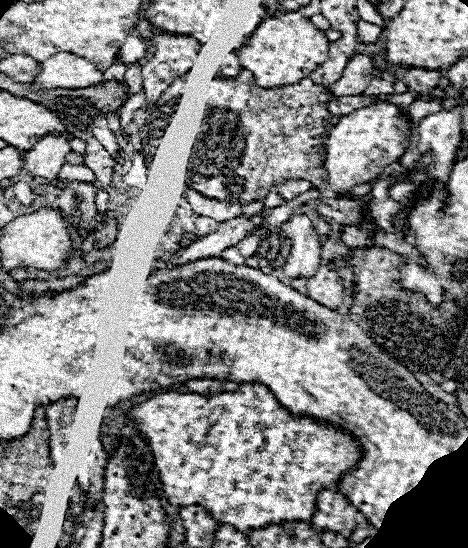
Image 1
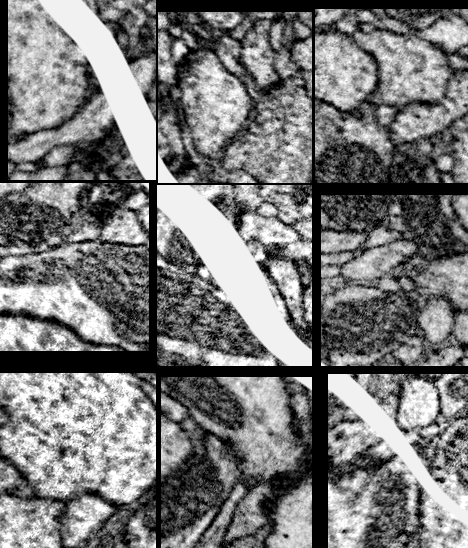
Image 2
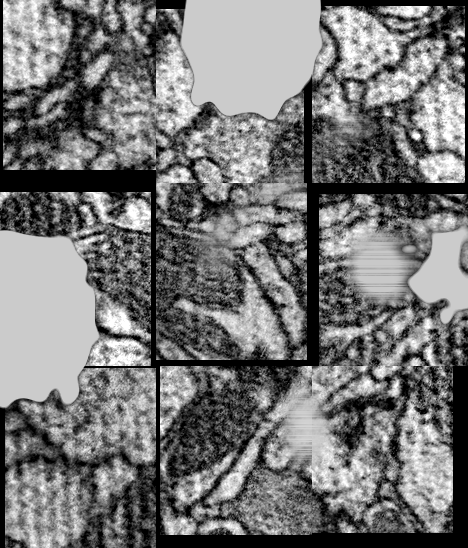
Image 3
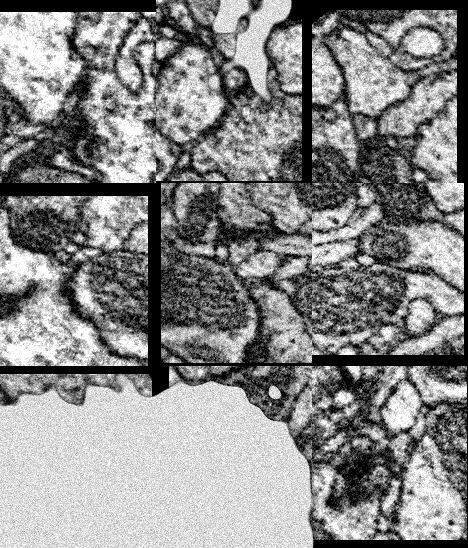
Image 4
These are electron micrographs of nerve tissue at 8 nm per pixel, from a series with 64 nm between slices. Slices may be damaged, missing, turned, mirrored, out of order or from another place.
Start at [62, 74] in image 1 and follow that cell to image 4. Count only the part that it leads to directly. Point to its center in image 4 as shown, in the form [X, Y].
[450, 190]

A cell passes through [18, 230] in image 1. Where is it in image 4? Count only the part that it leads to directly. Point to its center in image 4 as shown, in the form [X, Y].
[400, 415]

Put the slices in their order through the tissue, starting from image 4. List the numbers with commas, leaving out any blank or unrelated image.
4, 3, 2, 1

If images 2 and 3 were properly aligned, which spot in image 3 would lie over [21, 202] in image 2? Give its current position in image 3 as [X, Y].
[36, 196]

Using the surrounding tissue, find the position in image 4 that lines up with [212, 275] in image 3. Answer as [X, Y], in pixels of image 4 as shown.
[224, 302]

